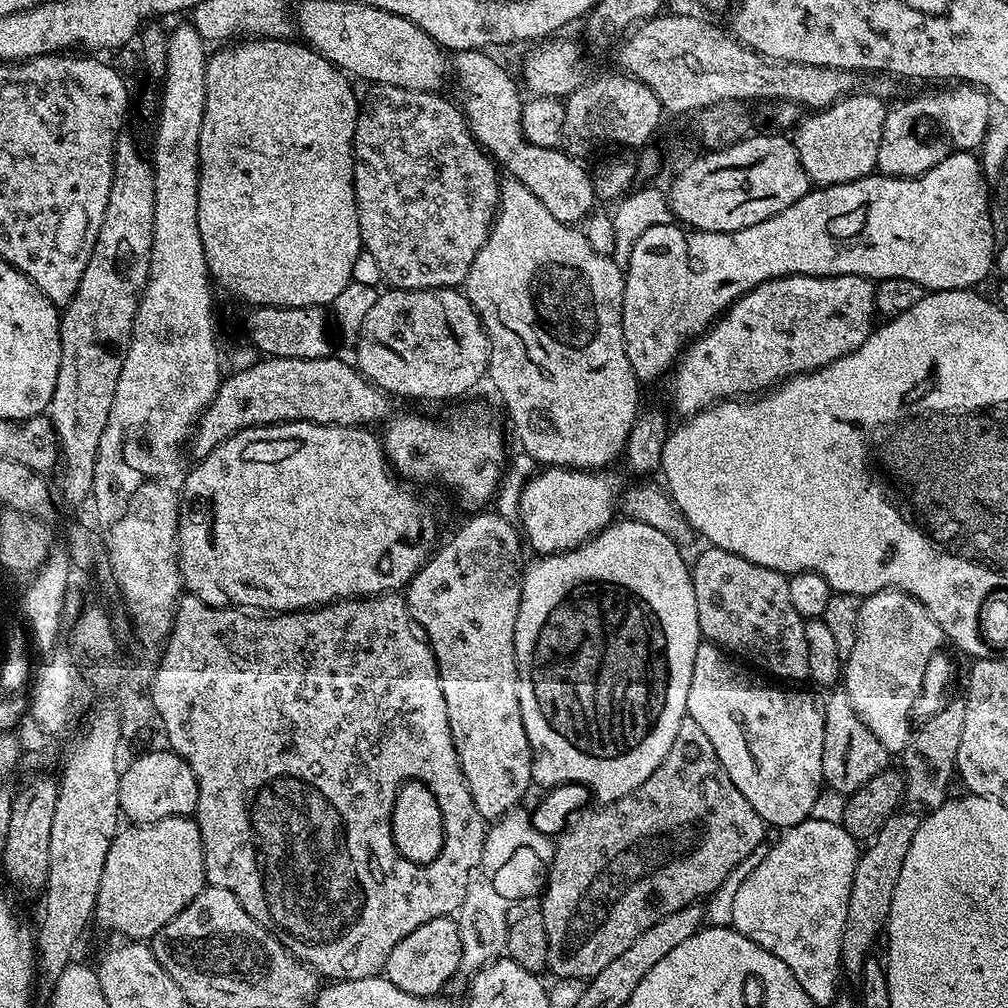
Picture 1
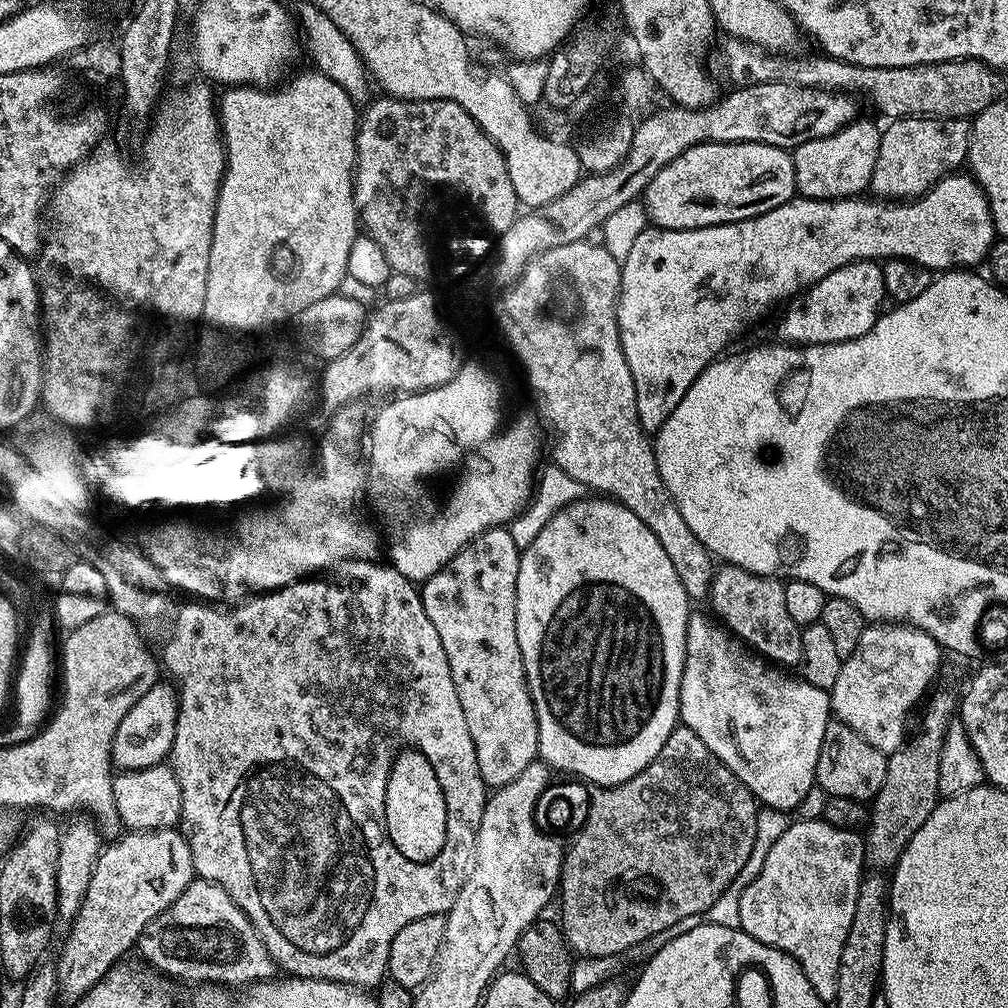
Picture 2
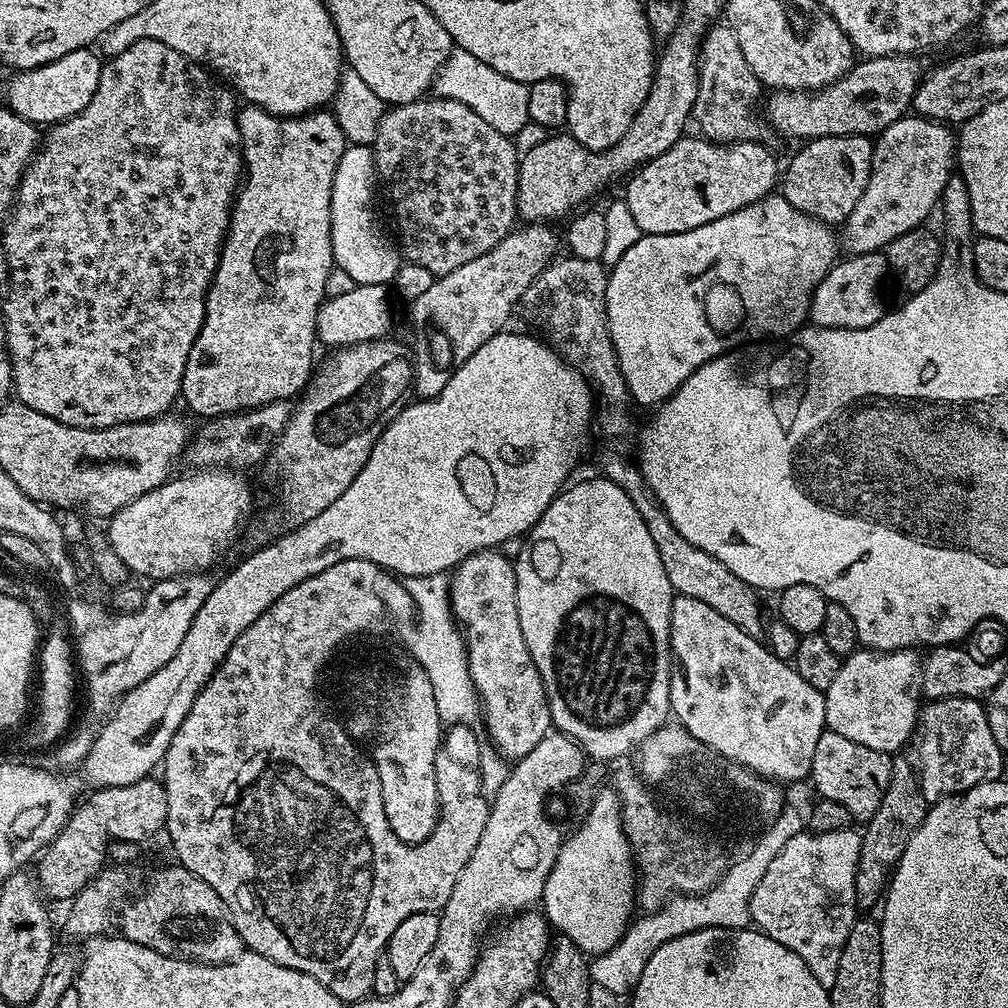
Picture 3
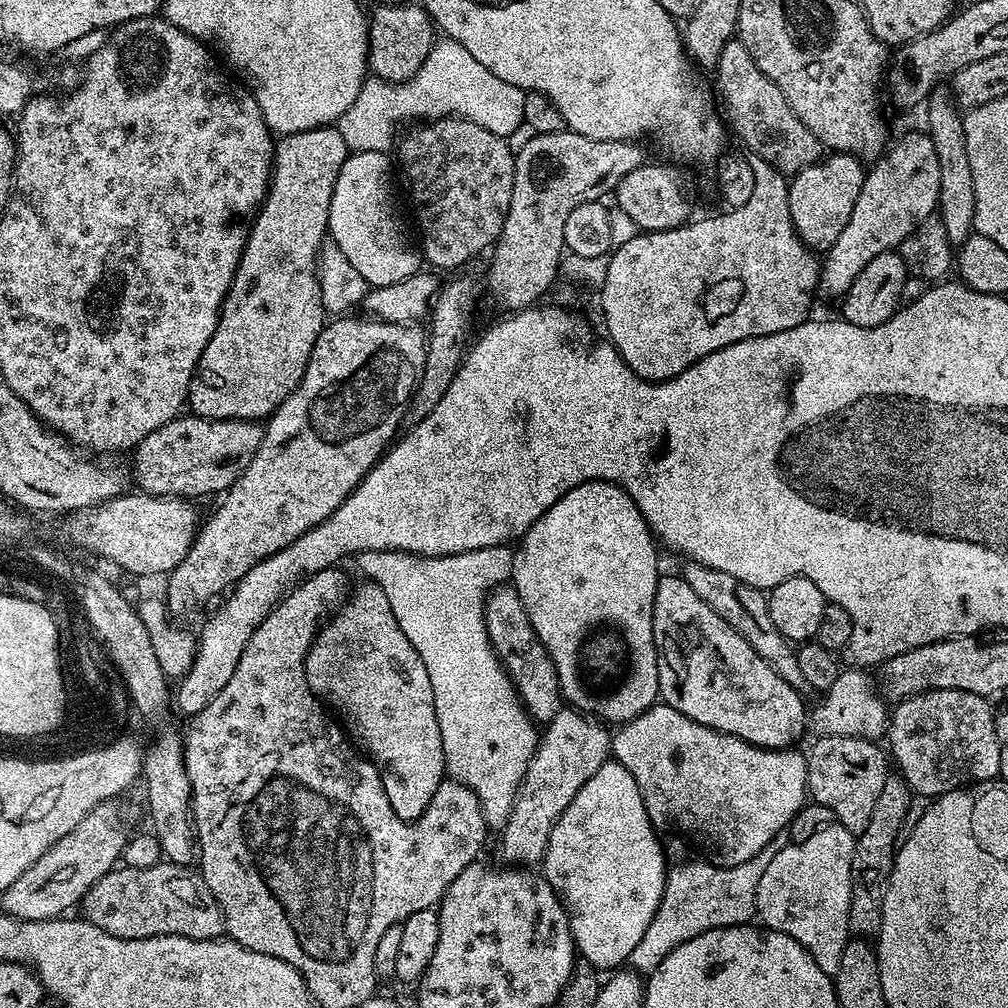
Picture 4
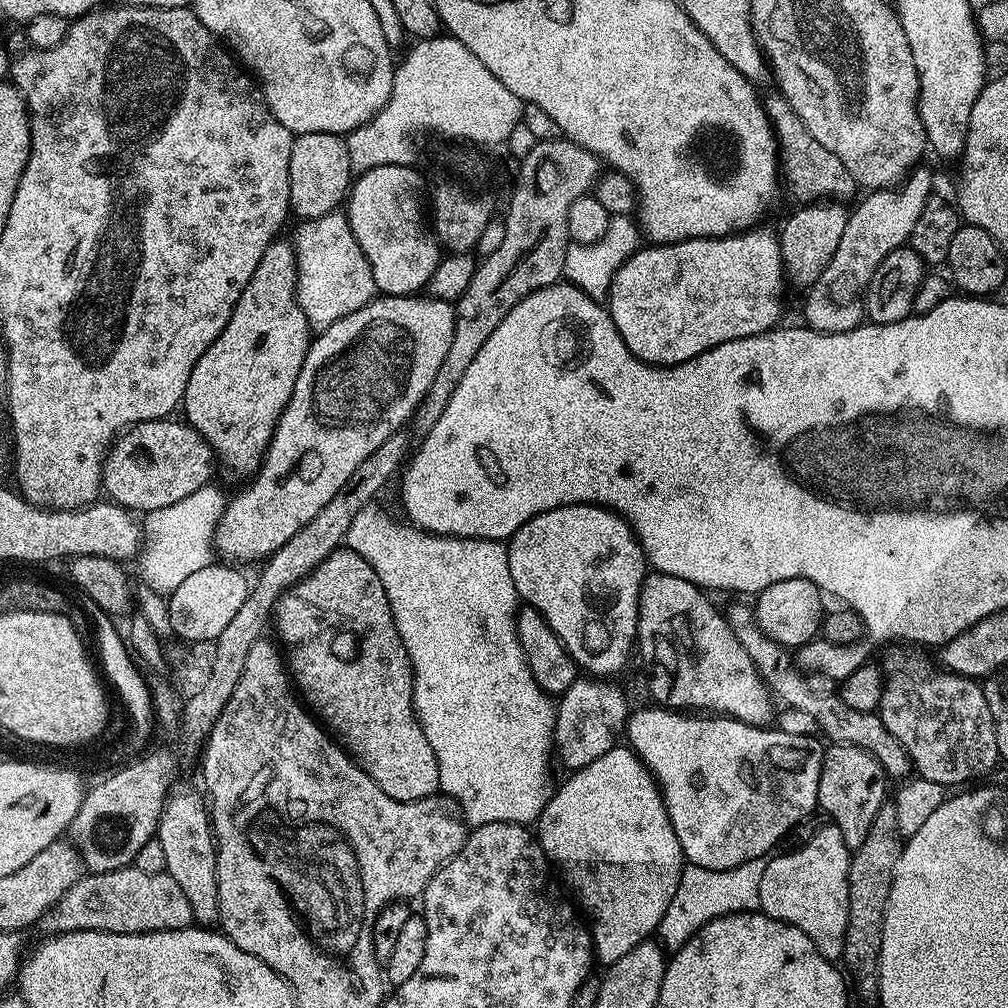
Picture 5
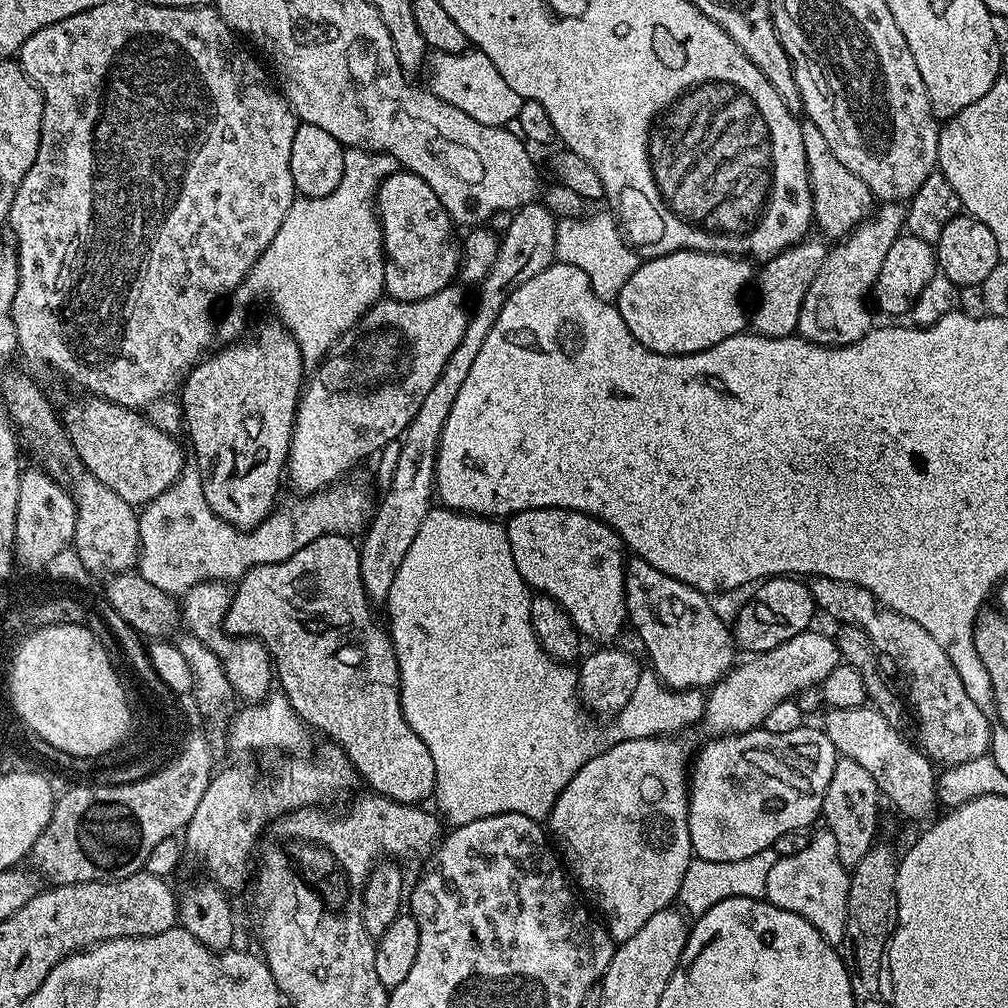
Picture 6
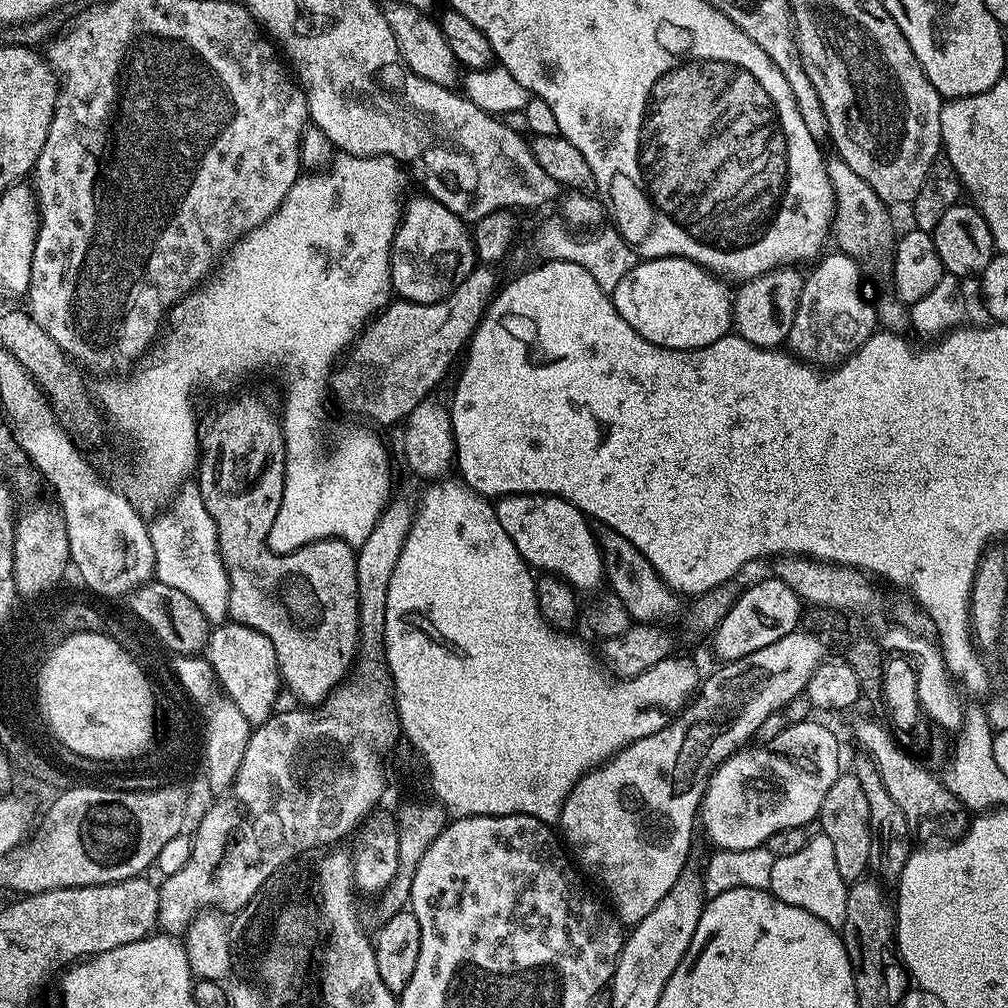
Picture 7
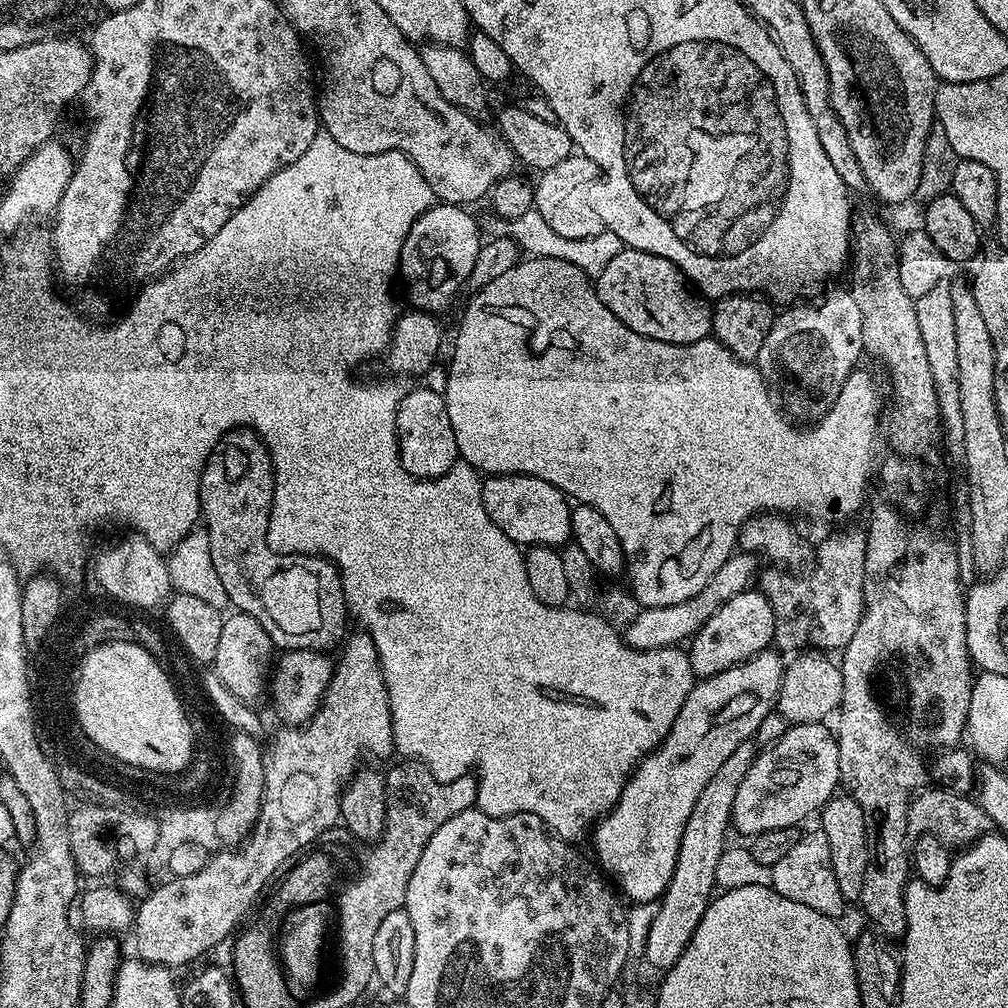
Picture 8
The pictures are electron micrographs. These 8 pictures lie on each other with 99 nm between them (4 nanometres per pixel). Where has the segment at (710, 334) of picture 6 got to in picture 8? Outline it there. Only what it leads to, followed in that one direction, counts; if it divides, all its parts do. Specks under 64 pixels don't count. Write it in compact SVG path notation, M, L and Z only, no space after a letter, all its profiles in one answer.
M625 246L606 266L606 270L595 277L594 287L598 298L602 298L605 306L623 324L646 338L671 344L693 344L709 339L713 309L703 304L705 301L666 258Z

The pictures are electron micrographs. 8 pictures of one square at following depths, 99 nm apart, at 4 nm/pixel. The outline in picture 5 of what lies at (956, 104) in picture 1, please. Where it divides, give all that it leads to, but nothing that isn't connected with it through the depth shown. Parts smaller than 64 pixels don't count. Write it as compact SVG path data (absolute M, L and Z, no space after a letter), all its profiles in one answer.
M917 166L908 174L907 180L895 188L877 188L869 191L868 196L855 209L848 213L846 230L842 230L842 238L838 241L838 250L834 250L834 258L830 258L830 266L822 270L822 278L814 282L807 289L804 300L804 320L807 327L815 332L849 332L860 327L865 319L864 292L868 289L870 278L874 278L874 270L878 270L880 263L896 248L903 248L911 241L912 231L926 206L926 202L933 195L932 172L925 166Z

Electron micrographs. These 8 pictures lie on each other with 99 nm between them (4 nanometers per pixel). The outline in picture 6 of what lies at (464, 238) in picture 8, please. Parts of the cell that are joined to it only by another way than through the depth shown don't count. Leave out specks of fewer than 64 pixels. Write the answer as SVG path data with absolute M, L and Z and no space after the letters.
M397 170L385 178L376 191L374 207L384 230L384 291L391 299L430 298L457 279L462 247L457 229L438 202L438 194L418 174Z

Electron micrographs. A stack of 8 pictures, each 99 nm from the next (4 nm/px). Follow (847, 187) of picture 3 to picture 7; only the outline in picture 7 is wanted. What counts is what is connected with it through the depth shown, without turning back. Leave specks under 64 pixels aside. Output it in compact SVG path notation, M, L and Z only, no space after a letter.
M789 266L775 268L753 280L743 281L732 296L732 328L735 335L759 348L779 349L794 322L804 278L805 273L799 267Z

